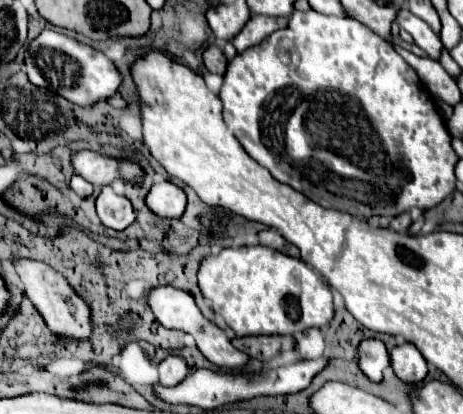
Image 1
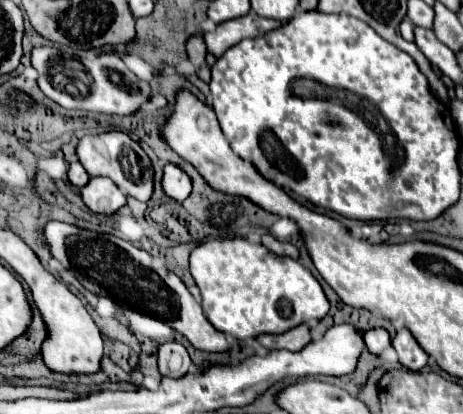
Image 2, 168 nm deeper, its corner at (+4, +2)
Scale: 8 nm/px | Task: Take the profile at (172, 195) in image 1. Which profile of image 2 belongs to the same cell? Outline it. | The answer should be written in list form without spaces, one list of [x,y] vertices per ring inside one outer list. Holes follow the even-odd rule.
[[[166,164],[162,186],[164,186],[164,192],[178,202],[184,202],[192,192],[190,176],[176,164]]]

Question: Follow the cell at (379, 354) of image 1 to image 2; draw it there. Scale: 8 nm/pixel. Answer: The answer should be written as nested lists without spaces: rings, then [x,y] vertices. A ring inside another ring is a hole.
[[[372,328],[372,330],[368,330],[364,334],[364,340],[366,340],[366,348],[372,354],[382,354],[382,350],[390,346],[390,334],[384,328]]]

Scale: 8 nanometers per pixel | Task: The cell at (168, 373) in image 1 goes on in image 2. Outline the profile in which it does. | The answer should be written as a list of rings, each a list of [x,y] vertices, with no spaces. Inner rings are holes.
[[[166,342],[158,346],[158,368],[168,378],[182,378],[188,374],[192,360],[186,348],[178,342]]]

